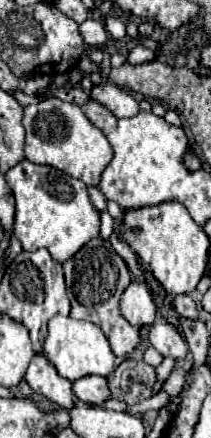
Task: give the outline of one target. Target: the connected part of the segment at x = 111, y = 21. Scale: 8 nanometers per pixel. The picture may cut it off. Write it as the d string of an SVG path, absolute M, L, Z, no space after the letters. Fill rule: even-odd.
M106 18L104 26L110 32L110 36L116 38L116 40L122 38L122 36L126 36L126 24L122 20L118 20L118 18Z

